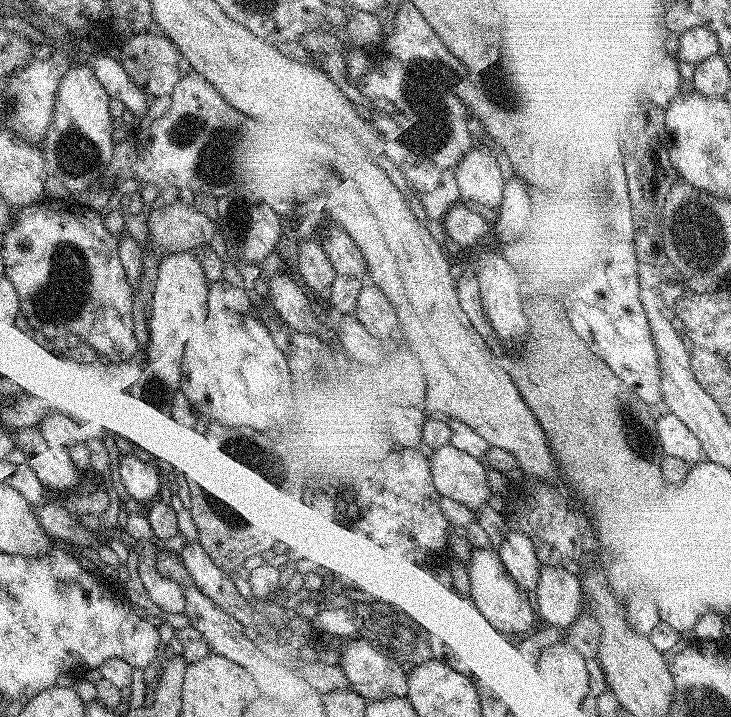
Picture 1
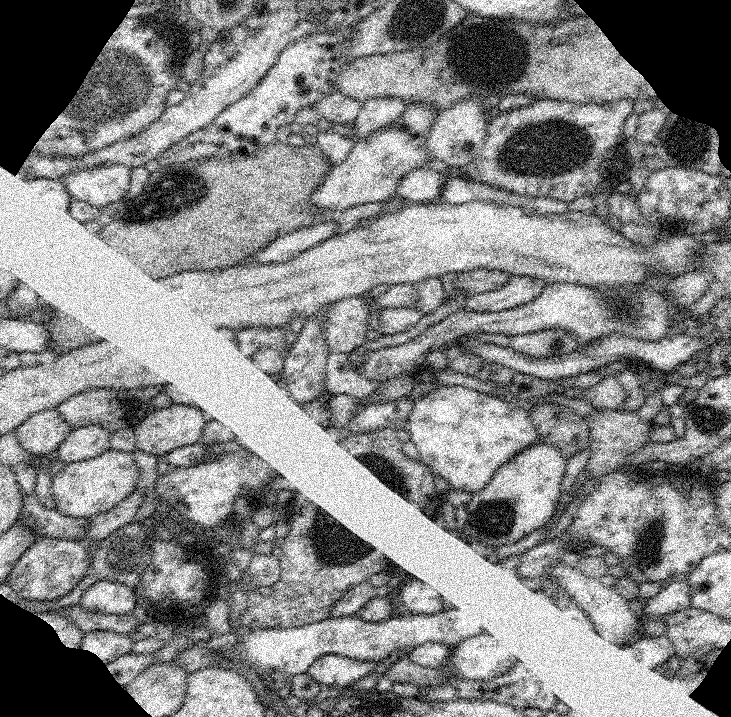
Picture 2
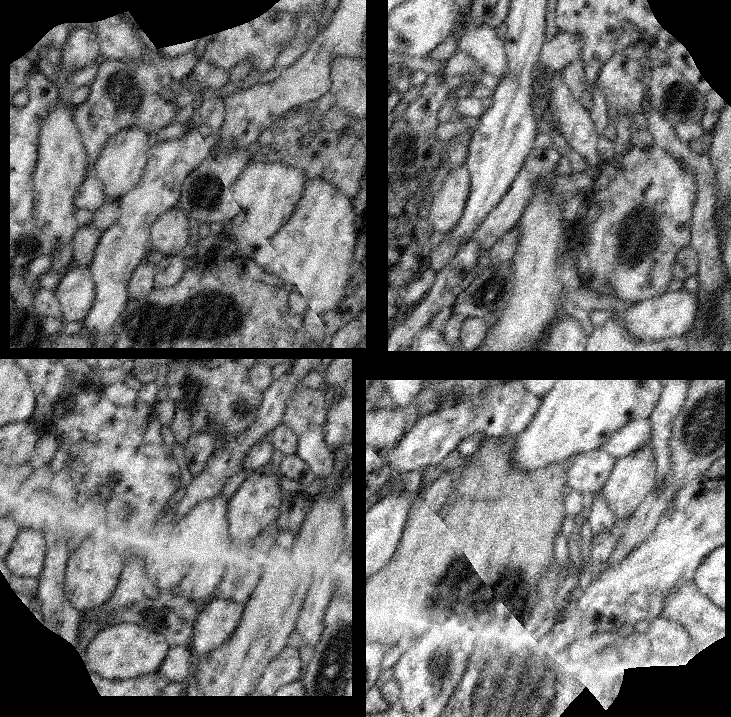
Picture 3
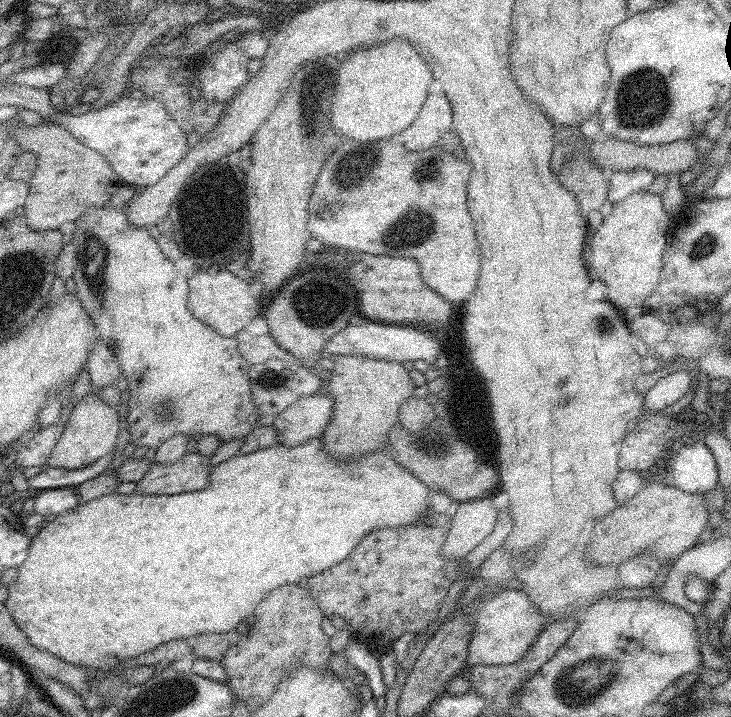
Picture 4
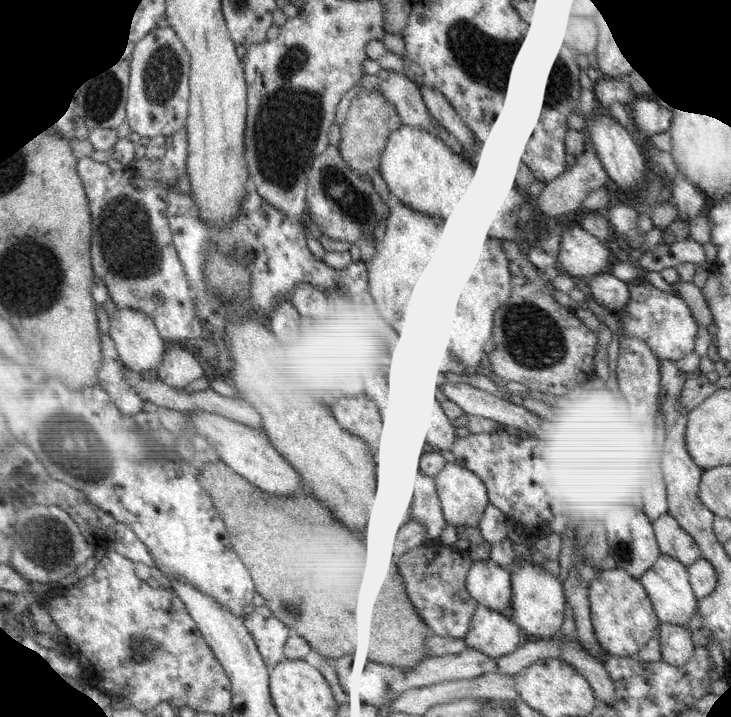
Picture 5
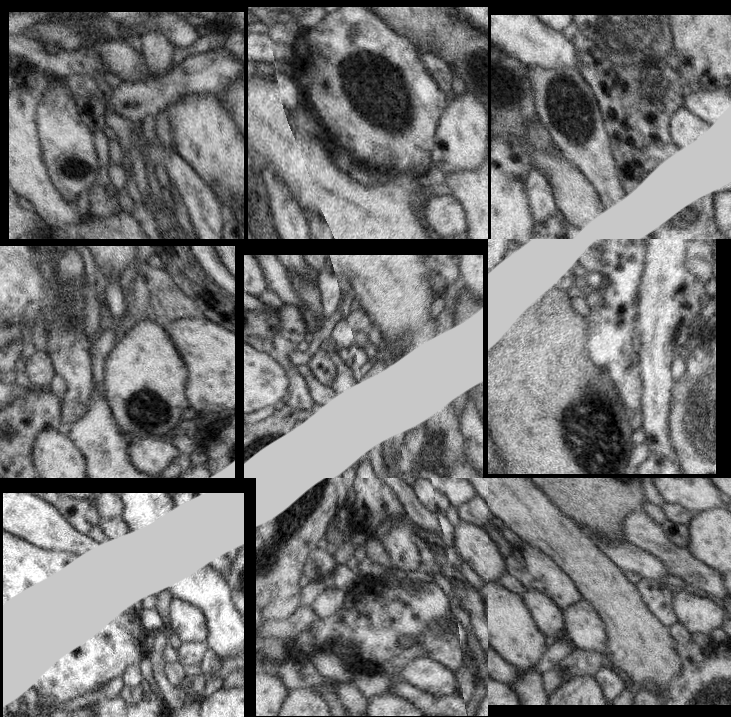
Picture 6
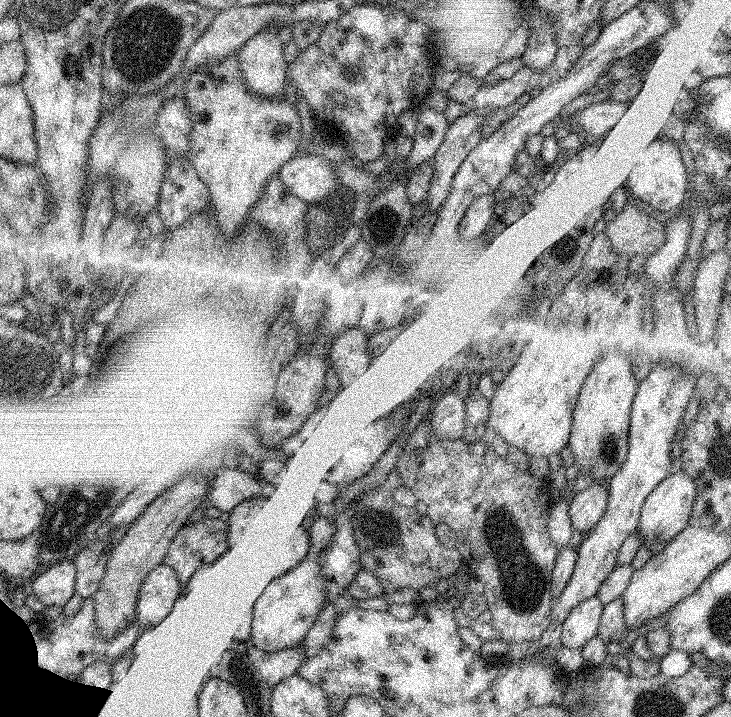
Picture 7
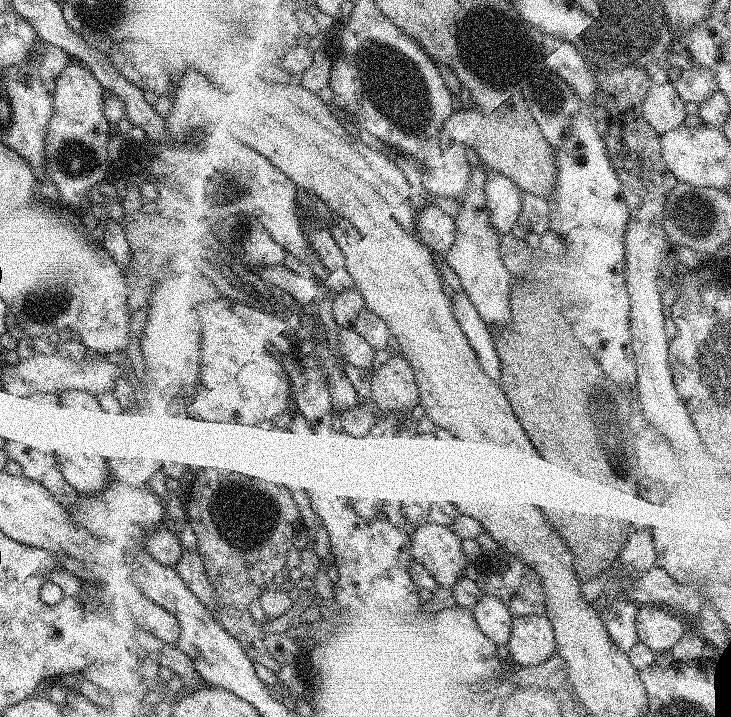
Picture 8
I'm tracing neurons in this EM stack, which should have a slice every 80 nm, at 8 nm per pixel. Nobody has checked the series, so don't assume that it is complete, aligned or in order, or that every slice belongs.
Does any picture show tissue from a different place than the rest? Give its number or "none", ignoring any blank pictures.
4

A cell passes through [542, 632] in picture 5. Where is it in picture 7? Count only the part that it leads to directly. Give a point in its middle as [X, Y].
[280, 616]

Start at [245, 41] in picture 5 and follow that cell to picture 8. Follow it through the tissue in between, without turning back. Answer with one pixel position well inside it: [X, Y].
[145, 66]

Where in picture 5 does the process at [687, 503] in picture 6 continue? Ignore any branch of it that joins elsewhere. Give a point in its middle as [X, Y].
[271, 635]

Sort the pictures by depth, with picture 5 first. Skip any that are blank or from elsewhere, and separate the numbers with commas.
5, 1, 8, 2, 6, 3, 7

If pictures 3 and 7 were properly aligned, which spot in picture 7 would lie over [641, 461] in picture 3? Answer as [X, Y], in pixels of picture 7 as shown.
[155, 134]

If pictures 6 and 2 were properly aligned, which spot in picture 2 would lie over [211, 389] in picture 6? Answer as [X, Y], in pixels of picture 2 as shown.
[468, 468]

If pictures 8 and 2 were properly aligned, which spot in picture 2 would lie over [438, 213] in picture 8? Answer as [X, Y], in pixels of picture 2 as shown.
[421, 173]

